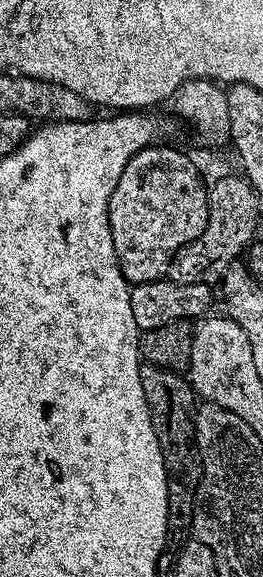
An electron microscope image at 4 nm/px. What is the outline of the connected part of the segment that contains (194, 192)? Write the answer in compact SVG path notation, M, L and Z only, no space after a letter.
M154 144L141 150L123 168L115 192L111 192L109 201L109 227L111 240L115 244L117 263L126 282L155 282L164 279L169 272L169 261L177 251L200 238L207 224L207 200L209 191L206 183L201 183L201 174L197 166L181 150L172 150L169 146Z

